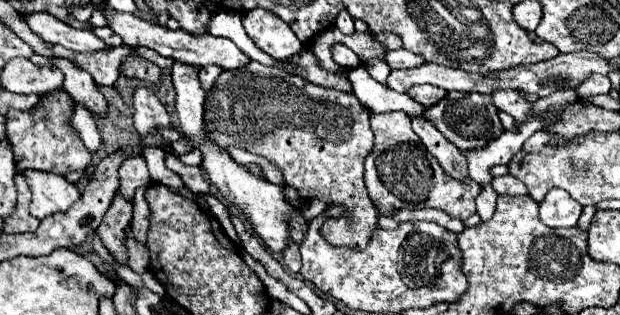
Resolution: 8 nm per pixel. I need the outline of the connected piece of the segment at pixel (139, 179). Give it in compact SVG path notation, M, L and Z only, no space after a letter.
M136 155L136 157L122 163L118 191L124 191L124 195L128 195L128 199L132 199L134 191L142 185L148 185L150 181L152 179L150 179L148 169L146 169L146 159L142 155Z

